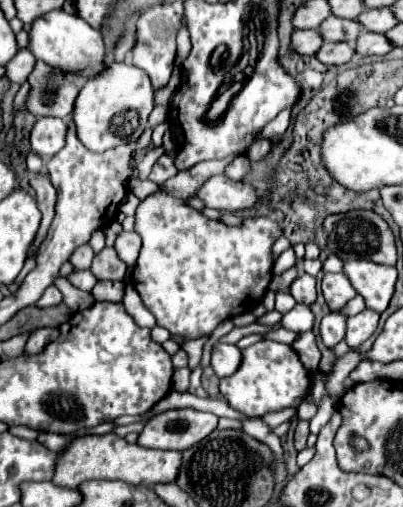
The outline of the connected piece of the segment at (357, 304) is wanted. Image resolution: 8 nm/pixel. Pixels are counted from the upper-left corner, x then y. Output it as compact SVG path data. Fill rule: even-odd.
M357 294L345 308L341 308L341 314L343 316L353 316L353 314L357 314L359 310L363 310L365 308L365 302L363 302L363 298Z

